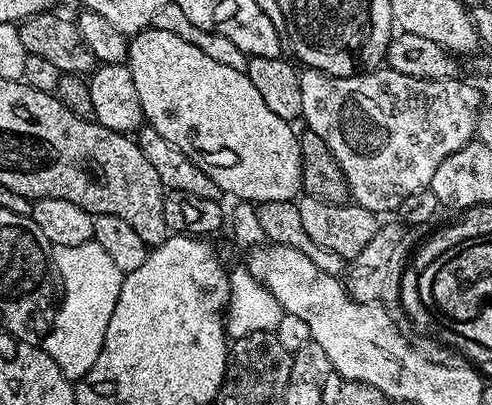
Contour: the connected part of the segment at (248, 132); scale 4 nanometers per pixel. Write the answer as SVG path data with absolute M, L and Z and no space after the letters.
M151 28L141 30L129 41L126 64L134 76L134 88L138 88L138 98L142 104L145 123L151 130L158 132L158 136L162 136L162 140L170 140L170 144L174 144L174 148L178 148L190 161L198 164L198 168L202 168L202 172L206 172L206 176L210 176L210 180L214 180L214 184L218 184L218 188L225 195L233 194L234 199L241 202L259 204L262 202L290 202L301 193L302 156L300 155L300 139L297 131L294 129L293 123L282 120L282 116L277 116L275 112L270 112L270 108L266 108L262 95L258 93L258 88L254 88L254 84L250 84L245 71L226 68L226 64L218 64L218 60L210 60L210 56L206 56L206 52L202 52L202 48L194 48L194 44L186 44L186 40L182 40L182 36L174 36L174 32L162 32Z

